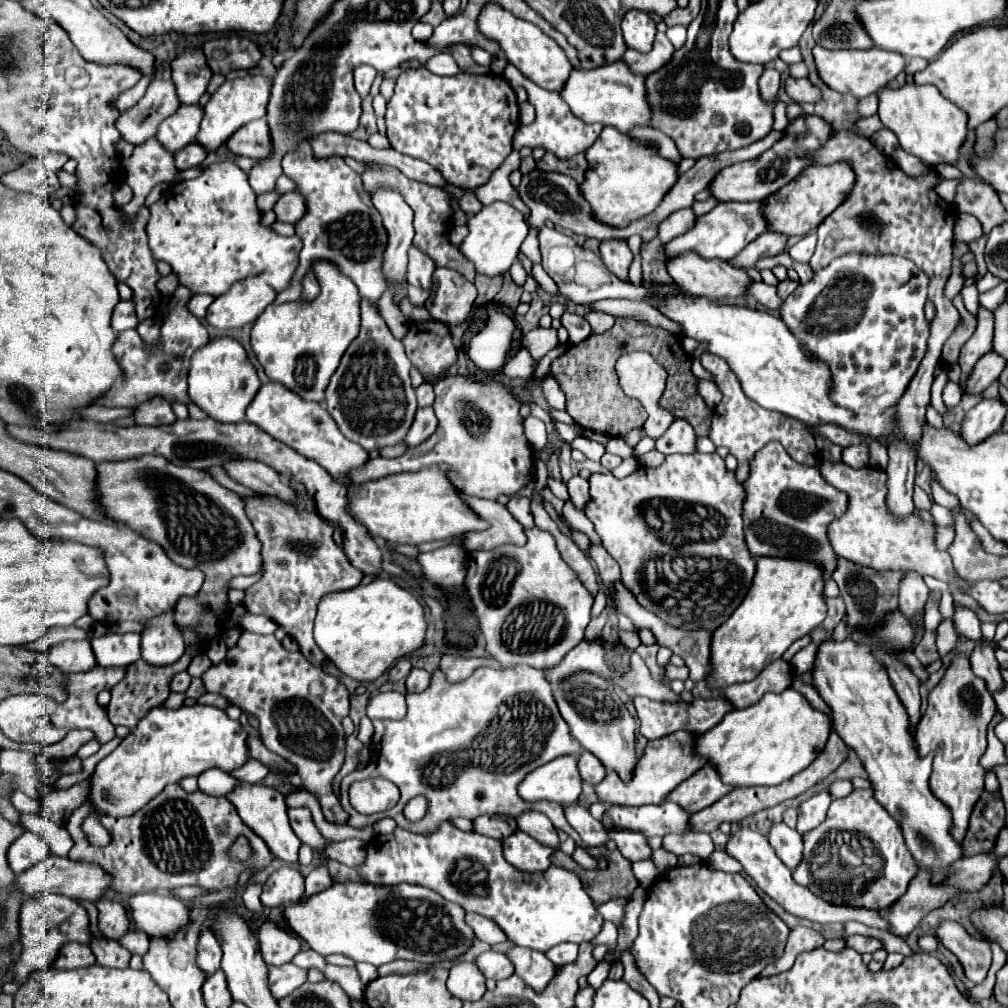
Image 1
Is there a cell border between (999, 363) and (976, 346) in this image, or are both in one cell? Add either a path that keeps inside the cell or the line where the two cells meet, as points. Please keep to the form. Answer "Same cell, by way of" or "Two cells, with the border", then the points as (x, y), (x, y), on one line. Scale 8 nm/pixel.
Two cells, with the border (967, 393), (966, 382), (971, 376), (977, 361), (985, 353), (993, 350)

